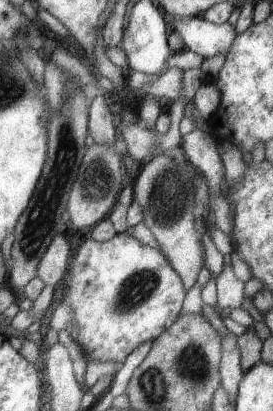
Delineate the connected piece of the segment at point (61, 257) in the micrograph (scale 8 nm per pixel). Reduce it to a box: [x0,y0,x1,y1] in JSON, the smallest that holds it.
[37,235,70,285]

